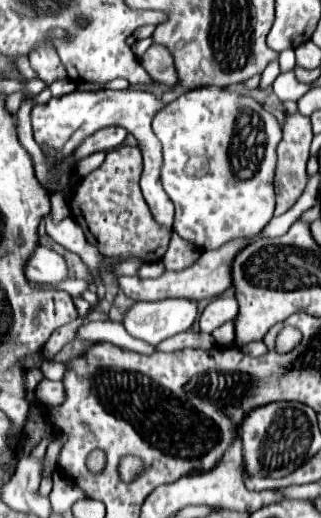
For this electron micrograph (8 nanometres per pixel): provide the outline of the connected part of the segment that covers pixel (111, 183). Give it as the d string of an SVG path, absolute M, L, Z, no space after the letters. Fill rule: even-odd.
M117 147L107 153L107 159L99 169L81 177L71 191L69 207L71 217L79 223L89 243L93 243L101 255L117 261L137 257L143 263L161 261L169 247L171 231L161 227L139 189L139 177L143 171L143 157L139 147Z

